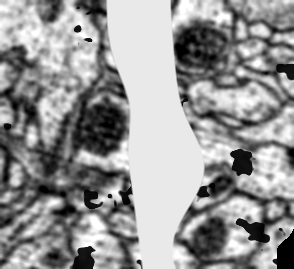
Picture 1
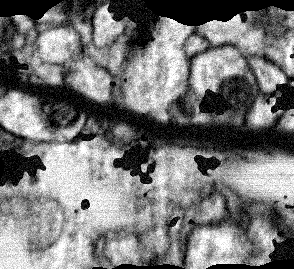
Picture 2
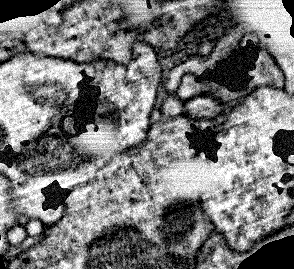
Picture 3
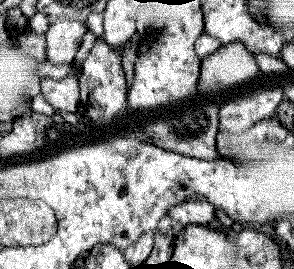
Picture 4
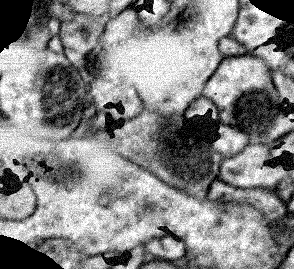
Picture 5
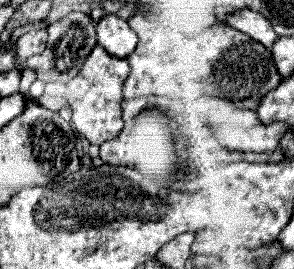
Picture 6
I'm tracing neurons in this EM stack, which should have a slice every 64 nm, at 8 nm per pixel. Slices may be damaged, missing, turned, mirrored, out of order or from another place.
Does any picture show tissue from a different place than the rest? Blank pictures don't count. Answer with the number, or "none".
3

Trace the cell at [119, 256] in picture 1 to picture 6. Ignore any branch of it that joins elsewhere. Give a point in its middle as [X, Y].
[243, 133]

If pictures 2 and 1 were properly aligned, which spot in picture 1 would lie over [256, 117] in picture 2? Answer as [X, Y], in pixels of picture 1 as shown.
[179, 255]

